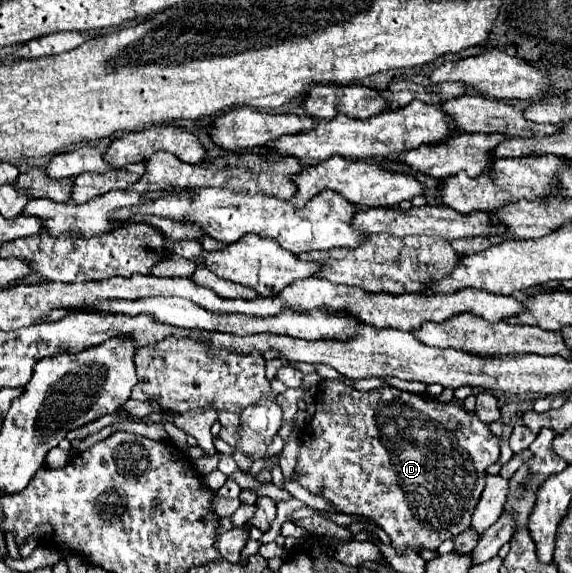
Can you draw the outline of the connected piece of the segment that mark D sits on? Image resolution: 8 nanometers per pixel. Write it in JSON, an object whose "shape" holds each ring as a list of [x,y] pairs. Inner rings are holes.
{"shape":[[[323,379],[322,393],[316,393],[316,413],[314,417],[300,429],[298,439],[300,439],[300,453],[296,459],[296,469],[292,479],[296,483],[300,483],[304,489],[308,489],[312,495],[324,497],[328,499],[328,503],[334,507],[334,511],[338,513],[354,513],[354,515],[364,515],[370,517],[372,521],[376,521],[392,539],[392,547],[398,551],[404,549],[412,549],[416,553],[428,549],[428,551],[436,551],[438,545],[446,539],[452,539],[456,535],[460,535],[462,531],[466,531],[470,527],[470,519],[472,513],[480,501],[480,495],[484,491],[484,477],[486,477],[486,469],[498,461],[500,457],[500,447],[498,447],[498,439],[490,433],[488,425],[482,423],[476,413],[468,413],[464,409],[464,405],[442,405],[436,399],[424,399],[420,395],[414,393],[406,393],[406,391],[398,391],[394,387],[382,387],[382,389],[374,389],[374,391],[356,391],[352,387],[345,385],[339,380]]]}

